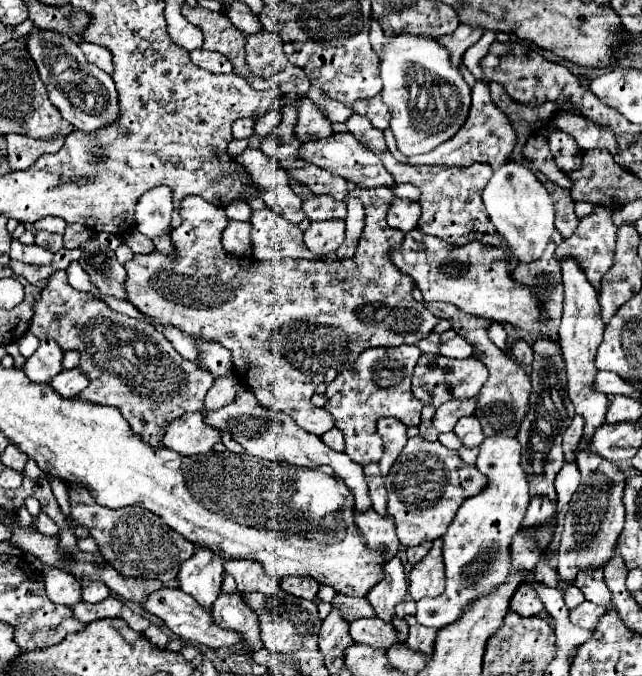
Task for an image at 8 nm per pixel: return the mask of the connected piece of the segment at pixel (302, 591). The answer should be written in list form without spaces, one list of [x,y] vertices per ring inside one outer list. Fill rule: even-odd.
[[[284,577],[282,581],[282,589],[290,595],[314,601],[316,593],[318,593],[318,583],[316,581],[308,581],[308,579],[298,579],[298,577]]]

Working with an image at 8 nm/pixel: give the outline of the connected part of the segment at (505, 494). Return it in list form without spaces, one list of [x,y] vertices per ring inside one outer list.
[[[492,435],[482,441],[476,467],[488,477],[488,483],[478,495],[468,497],[462,503],[444,535],[444,565],[448,573],[446,591],[436,599],[424,597],[418,601],[416,619],[422,625],[434,629],[450,625],[460,617],[464,605],[468,605],[472,597],[490,593],[496,585],[500,585],[500,581],[504,581],[504,577],[508,577],[508,569],[512,565],[508,545],[522,527],[530,501],[528,479],[520,467],[520,449],[522,447],[516,437]]]

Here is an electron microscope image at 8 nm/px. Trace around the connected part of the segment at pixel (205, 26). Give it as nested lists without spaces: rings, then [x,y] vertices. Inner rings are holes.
[[[182,5],[182,15],[196,25],[204,33],[204,49],[218,51],[228,57],[228,61],[234,65],[234,73],[250,79],[252,85],[258,85],[258,77],[248,69],[246,65],[246,53],[244,53],[244,43],[246,37],[240,33],[228,17],[222,17],[222,13],[212,13],[208,9],[190,7]]]

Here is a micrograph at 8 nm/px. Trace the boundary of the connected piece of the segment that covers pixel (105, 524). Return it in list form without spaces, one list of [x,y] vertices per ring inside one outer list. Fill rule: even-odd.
[[[76,485],[76,489],[80,489],[80,493],[76,493],[76,497],[70,497],[72,519],[80,523],[84,529],[88,529],[88,533],[96,539],[96,545],[104,561],[110,567],[114,567],[122,577],[170,581],[178,575],[180,565],[194,555],[196,547],[190,541],[186,541],[180,533],[170,529],[154,513],[148,513],[134,505],[114,511],[98,505],[94,497],[90,497],[88,491],[80,485]]]

